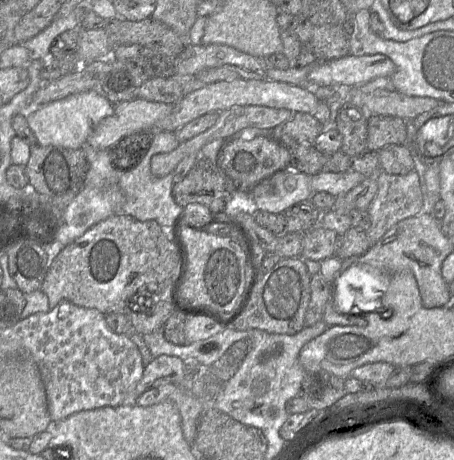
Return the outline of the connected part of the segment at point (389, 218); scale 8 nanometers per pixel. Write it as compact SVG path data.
M415 170L405 175L388 174L380 171L375 179L378 184L378 191L367 209L371 226L366 234L371 245L378 242L398 222L419 215L425 210L420 178Z

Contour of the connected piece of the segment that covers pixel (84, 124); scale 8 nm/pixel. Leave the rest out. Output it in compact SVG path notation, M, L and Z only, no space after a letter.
M90 90L72 94L33 109L27 113L26 119L38 144L79 149L86 146L89 135L100 121L113 113L114 105L99 91Z

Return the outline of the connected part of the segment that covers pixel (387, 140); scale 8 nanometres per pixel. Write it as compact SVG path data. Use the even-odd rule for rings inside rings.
M369 116L367 150L406 144L406 120L393 116Z

